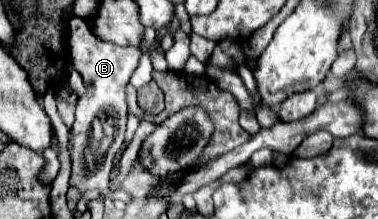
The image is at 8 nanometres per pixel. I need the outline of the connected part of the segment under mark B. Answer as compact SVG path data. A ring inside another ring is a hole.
M73 17L69 21L67 33L69 59L71 65L81 73L87 93L79 97L75 109L73 123L73 153L71 153L71 179L91 181L101 193L107 191L111 163L117 149L125 141L125 123L127 123L127 93L125 87L133 71L139 65L141 49L133 47L117 47L113 43L105 43L97 39L81 17ZM115 129L115 133L113 133Z

